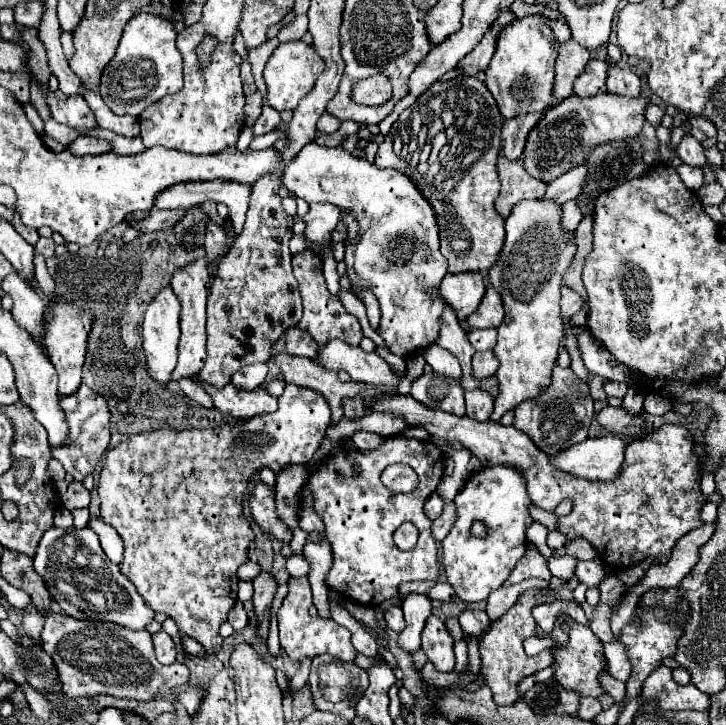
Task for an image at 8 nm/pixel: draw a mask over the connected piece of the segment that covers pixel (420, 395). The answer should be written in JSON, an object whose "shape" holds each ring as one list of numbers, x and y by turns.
{"shape":[[438,373,422,375,416,381,412,381,410,395,428,407,444,409,446,413,452,413,458,417,464,415,464,389,452,377,438,375]]}

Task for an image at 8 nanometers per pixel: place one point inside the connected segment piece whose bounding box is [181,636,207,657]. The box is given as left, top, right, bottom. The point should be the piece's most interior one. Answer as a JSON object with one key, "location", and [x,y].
{"location":[191,646]}

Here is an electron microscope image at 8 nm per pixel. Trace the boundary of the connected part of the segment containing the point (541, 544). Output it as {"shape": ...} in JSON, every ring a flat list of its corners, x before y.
{"shape":[[533,521,527,529,527,541,535,544,547,560,552,555,552,550,546,544,548,530,539,521]]}

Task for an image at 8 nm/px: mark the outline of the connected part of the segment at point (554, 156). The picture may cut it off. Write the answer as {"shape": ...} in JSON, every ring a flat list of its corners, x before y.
{"shape":[[612,93,580,99,576,95,554,105,542,119,536,129,528,135,528,145,524,149,524,165,528,173,544,183,554,181,560,173,566,173,570,167,582,165,588,153,606,141,636,137,644,125,644,111,648,99,638,97,620,97]]}

